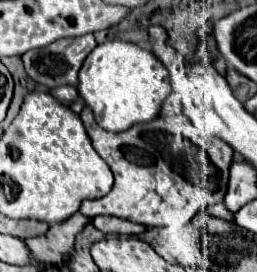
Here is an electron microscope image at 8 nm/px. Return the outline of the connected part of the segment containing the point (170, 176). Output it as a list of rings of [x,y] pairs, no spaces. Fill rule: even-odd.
[[[173,100],[165,102],[159,116],[151,122],[135,124],[119,134],[101,130],[93,120],[89,108],[83,108],[81,120],[87,130],[87,136],[91,138],[93,148],[109,164],[115,176],[115,184],[107,196],[99,200],[85,200],[81,204],[79,212],[83,216],[117,216],[153,228],[169,226],[171,222],[191,222],[191,218],[205,206],[223,202],[233,150],[219,138],[201,136],[199,132],[195,132],[195,128],[181,114],[181,110],[177,110]],[[189,142],[195,144],[207,156],[209,162],[201,162],[201,158],[193,162],[189,158]]]

